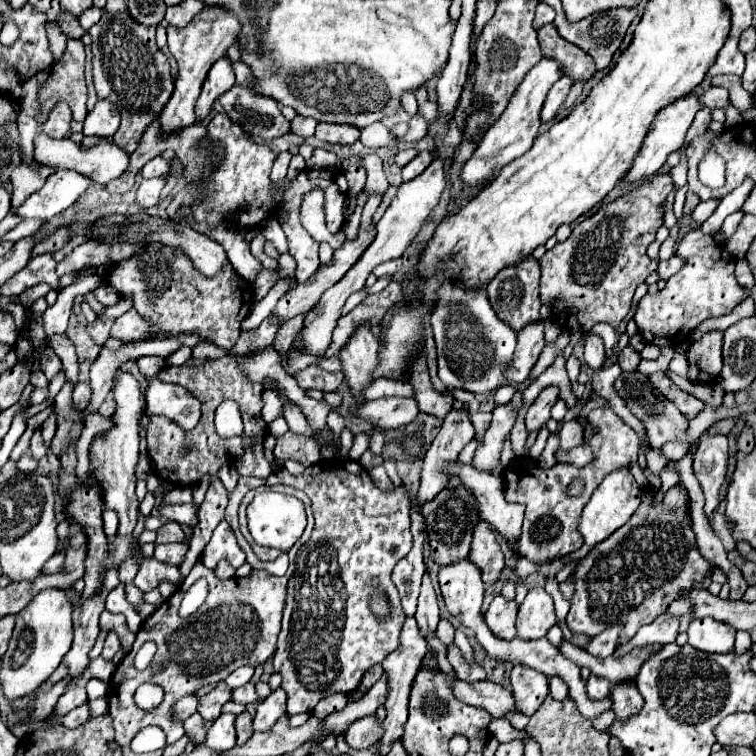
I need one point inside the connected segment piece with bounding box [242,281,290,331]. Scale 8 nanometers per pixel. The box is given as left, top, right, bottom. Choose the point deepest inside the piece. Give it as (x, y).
(260, 311)

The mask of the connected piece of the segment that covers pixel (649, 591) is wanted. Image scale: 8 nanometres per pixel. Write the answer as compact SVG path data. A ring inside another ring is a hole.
M672 487L666 491L664 501L660 505L652 505L652 491L642 493L642 503L638 511L628 519L626 525L616 529L614 535L594 545L592 551L582 559L582 563L574 569L576 591L570 601L568 613L568 629L574 633L586 633L590 637L602 633L604 629L624 623L624 631L620 633L620 641L626 643L640 625L652 623L658 615L666 611L666 607L678 599L678 595L686 589L694 587L694 581L702 581L710 569L708 561L700 555L694 539L694 531L690 527L690 517L686 511L686 493L680 487Z

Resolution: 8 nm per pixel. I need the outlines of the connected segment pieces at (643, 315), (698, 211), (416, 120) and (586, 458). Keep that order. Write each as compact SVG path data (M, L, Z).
M700 229L686 233L680 241L678 255L686 259L686 265L666 281L662 291L644 295L634 313L634 321L646 343L658 347L682 343L698 323L708 317L726 315L746 299L744 289L734 279L734 257L726 247L714 245L710 235L704 235Z
M711 199L705 202L700 202L694 208L690 218L695 222L703 223L715 211L718 204L718 199Z
M416 113L412 119L410 119L410 131L402 137L404 141L420 141L422 137L424 137L424 133L426 133L426 119L420 115L420 113Z
M578 445L578 447L570 449L570 451L558 451L556 461L566 461L566 463L570 461L576 467L584 467L586 463L592 461L592 451L590 451L588 445Z

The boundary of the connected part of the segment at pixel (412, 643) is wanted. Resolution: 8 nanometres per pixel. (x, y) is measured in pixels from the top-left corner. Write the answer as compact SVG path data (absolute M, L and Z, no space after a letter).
M406 617L404 621L404 627L402 627L402 633L400 633L400 645L396 651L392 651L384 661L382 661L382 667L386 671L386 677L388 677L388 695L386 695L386 721L384 721L384 737L382 737L382 755L386 755L390 751L390 745L392 741L400 739L402 737L402 729L408 721L408 693L410 693L410 685L412 685L412 679L424 659L428 651L428 645L426 645L426 637L422 637L422 633L418 633L418 623L414 621L414 617Z

